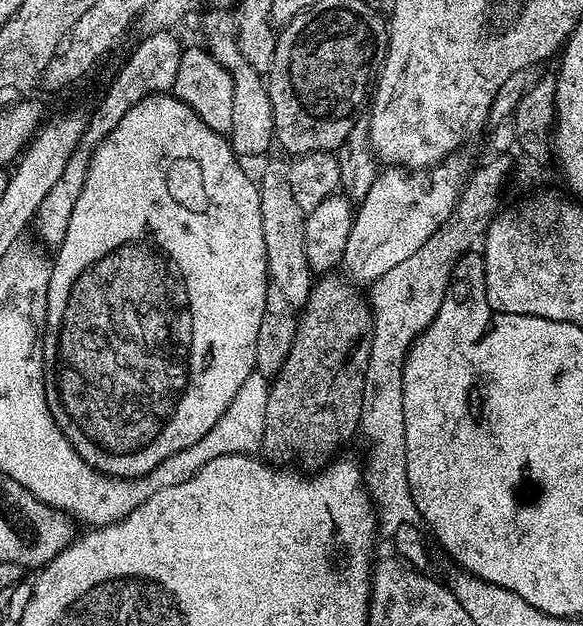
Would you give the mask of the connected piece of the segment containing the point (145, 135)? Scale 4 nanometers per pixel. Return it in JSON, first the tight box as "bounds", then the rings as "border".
{"bounds":[42,95,270,479],"border":[[[174,95],[147,97],[138,102],[134,107],[130,107],[130,111],[126,111],[126,115],[122,115],[118,127],[114,127],[114,131],[110,131],[110,135],[106,135],[104,144],[99,145],[92,152],[90,167],[88,168],[88,178],[82,187],[82,195],[78,195],[78,203],[74,203],[74,211],[70,215],[70,227],[66,227],[66,235],[55,250],[56,261],[54,257],[52,274],[50,275],[50,287],[48,288],[48,315],[46,318],[46,328],[42,333],[42,344],[44,346],[44,368],[46,370],[47,384],[51,386],[54,393],[54,388],[56,388],[56,393],[60,396],[60,401],[64,404],[65,411],[68,412],[68,421],[76,428],[73,433],[70,433],[72,448],[77,449],[80,452],[80,457],[84,461],[87,461],[93,469],[107,473],[109,477],[123,477],[125,479],[145,477],[158,463],[162,463],[166,458],[173,457],[175,453],[180,453],[198,439],[202,439],[202,435],[206,435],[206,431],[210,431],[210,427],[230,407],[232,395],[238,391],[238,387],[242,387],[242,383],[246,383],[246,379],[254,371],[256,365],[256,344],[258,343],[258,327],[262,323],[262,307],[266,307],[266,291],[270,282],[267,269],[266,245],[263,243],[262,212],[259,207],[260,191],[257,182],[255,180],[252,182],[244,174],[244,169],[239,164],[241,162],[232,151],[229,138],[225,134],[215,133],[213,129],[206,127],[206,123],[202,123],[202,119],[198,119],[198,115],[194,115],[194,111],[177,100]]]}

